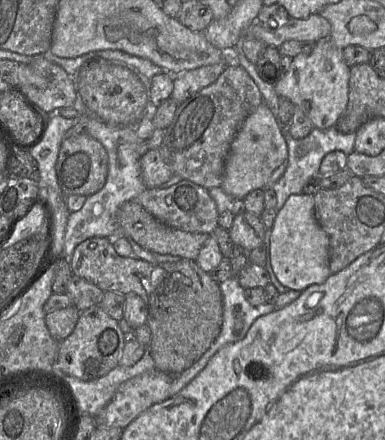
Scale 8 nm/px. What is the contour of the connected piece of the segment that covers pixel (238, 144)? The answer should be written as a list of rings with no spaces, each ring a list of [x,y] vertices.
[[[262,103],[244,120],[231,143],[221,189],[235,199],[244,199],[256,189],[271,189],[284,174],[288,162],[288,148],[280,122]]]

